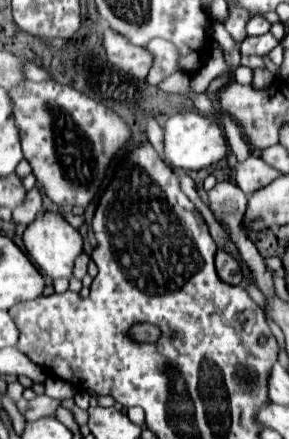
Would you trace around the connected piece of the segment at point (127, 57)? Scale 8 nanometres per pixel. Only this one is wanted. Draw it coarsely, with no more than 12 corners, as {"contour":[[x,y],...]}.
{"contour":[[112,28],[104,32],[108,60],[146,78],[154,56]]}

